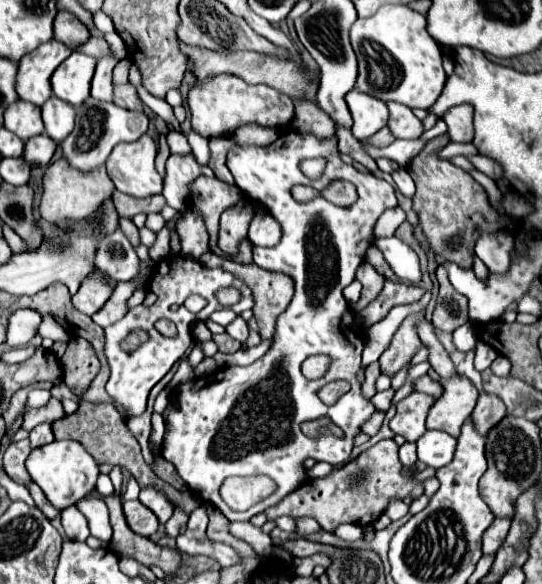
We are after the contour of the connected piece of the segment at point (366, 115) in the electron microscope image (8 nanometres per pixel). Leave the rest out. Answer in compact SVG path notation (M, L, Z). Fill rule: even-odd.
M352 89L350 93L346 93L346 103L348 103L350 115L354 121L352 123L352 135L360 141L372 137L388 121L388 109L376 97L370 97L366 93Z

